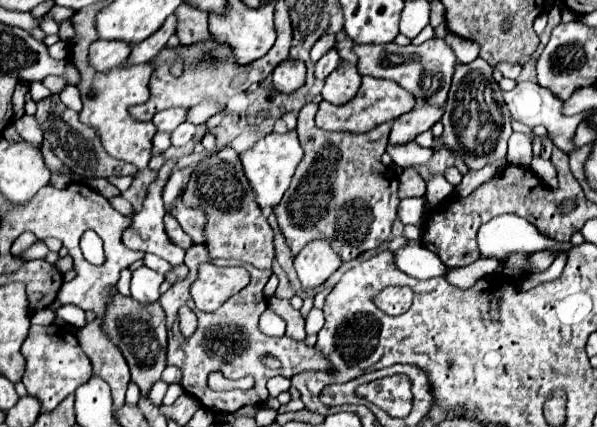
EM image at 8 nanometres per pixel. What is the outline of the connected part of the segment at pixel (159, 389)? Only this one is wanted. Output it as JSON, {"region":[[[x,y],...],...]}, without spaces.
{"region":[[[157,380],[157,382],[151,386],[151,390],[147,392],[147,398],[149,398],[155,406],[161,406],[165,392],[167,392],[167,384],[165,384],[163,380]]]}

